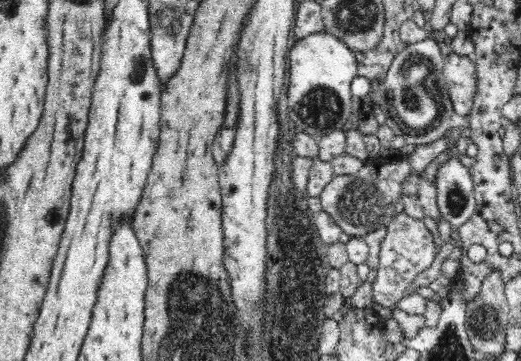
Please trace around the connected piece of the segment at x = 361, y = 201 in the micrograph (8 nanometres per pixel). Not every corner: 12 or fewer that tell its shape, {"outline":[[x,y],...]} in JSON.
{"outline":[[371,156],[334,176],[322,211],[350,237],[386,228],[412,176],[405,157]]}

